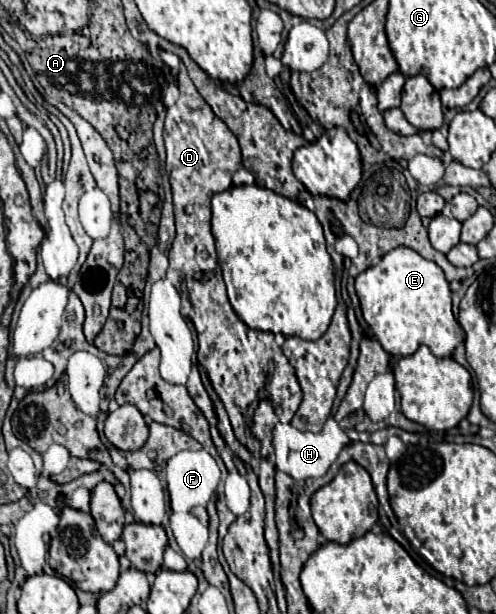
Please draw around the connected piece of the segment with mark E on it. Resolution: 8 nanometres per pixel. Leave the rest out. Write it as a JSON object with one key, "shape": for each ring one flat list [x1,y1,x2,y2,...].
{"shape":[[396,247,378,265,360,273,356,277,356,295,364,321,392,357,408,357,420,345,428,345,436,357,450,357,456,345,464,341,464,331,452,315,450,287,442,269,414,249]]}

